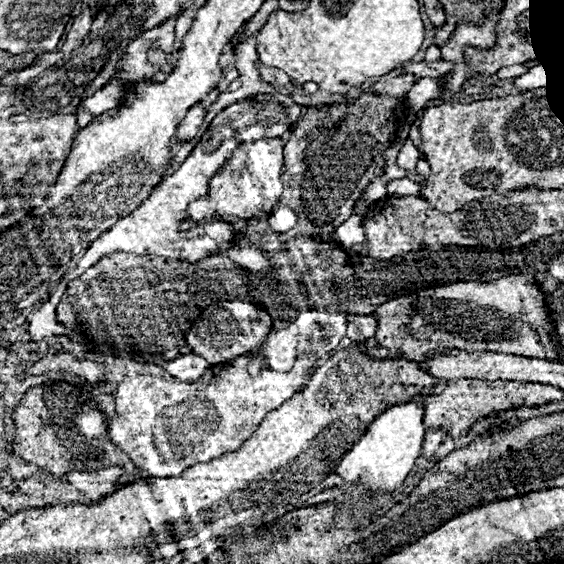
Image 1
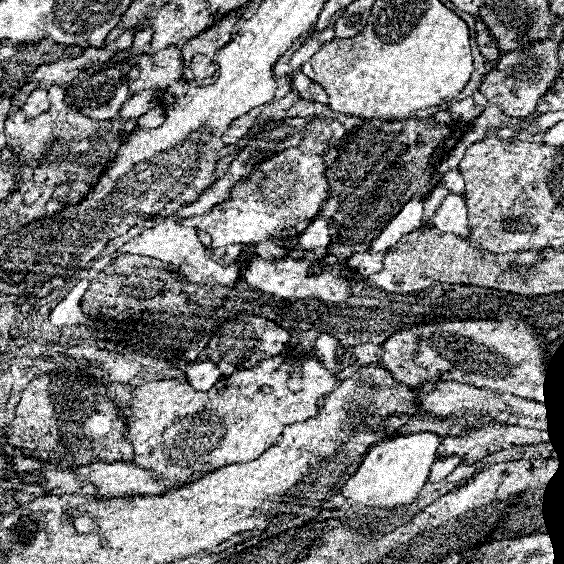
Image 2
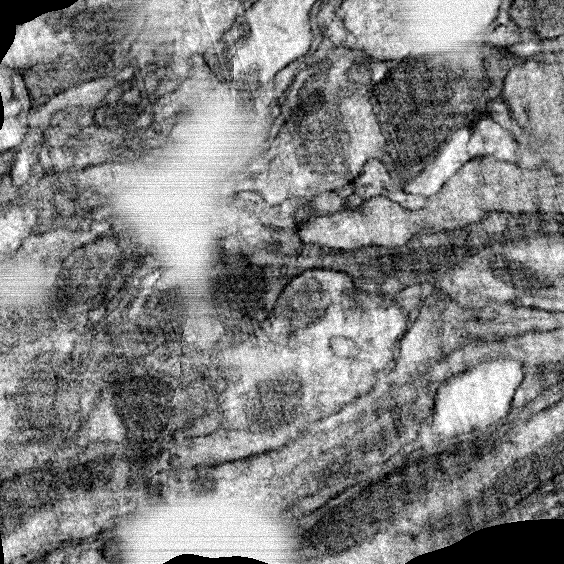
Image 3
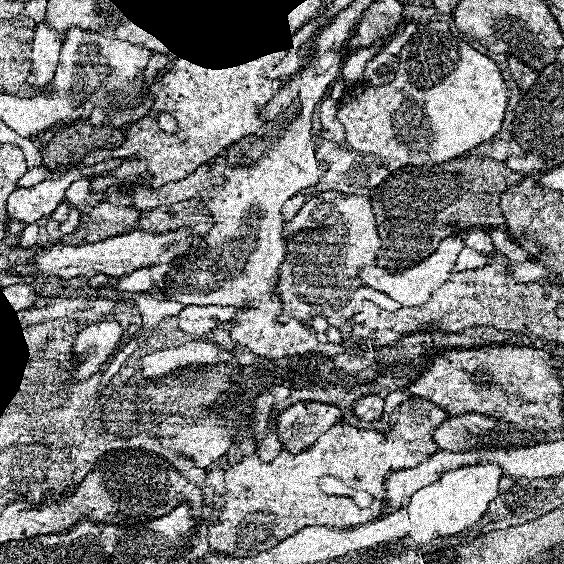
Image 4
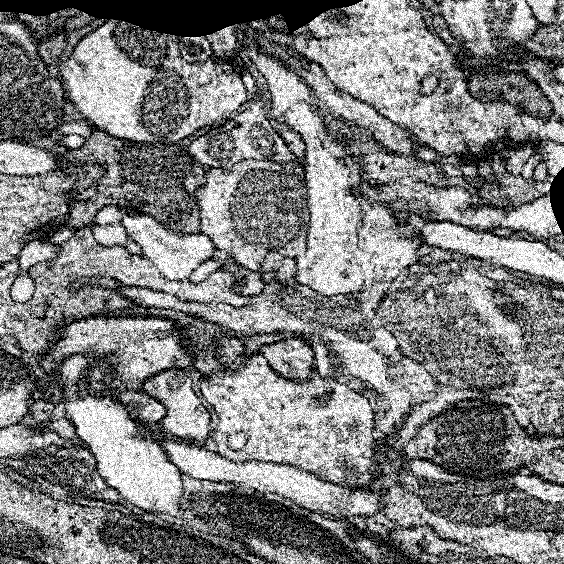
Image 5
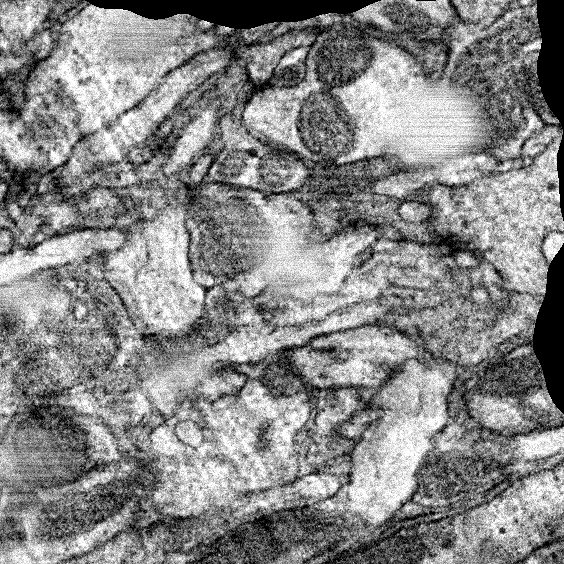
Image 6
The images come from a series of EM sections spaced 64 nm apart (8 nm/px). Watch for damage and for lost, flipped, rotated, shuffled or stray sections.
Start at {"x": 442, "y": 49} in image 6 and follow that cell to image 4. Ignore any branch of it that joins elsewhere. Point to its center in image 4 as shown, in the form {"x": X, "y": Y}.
{"x": 524, "y": 78}

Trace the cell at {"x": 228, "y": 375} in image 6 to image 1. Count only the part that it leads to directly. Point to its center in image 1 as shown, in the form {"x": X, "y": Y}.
{"x": 226, "y": 330}

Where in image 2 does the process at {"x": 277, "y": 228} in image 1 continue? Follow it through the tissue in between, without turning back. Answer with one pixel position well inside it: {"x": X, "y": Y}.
{"x": 317, "y": 235}

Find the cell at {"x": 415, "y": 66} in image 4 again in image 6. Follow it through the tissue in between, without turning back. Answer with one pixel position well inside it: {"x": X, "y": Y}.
{"x": 363, "y": 96}

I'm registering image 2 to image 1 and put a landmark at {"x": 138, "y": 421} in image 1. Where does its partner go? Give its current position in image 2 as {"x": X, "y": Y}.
{"x": 145, "y": 427}

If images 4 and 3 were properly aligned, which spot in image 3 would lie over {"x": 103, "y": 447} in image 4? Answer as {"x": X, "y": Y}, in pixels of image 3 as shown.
{"x": 109, "y": 369}

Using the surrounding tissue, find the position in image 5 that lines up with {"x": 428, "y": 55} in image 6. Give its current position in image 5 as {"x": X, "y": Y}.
{"x": 55, "y": 41}

